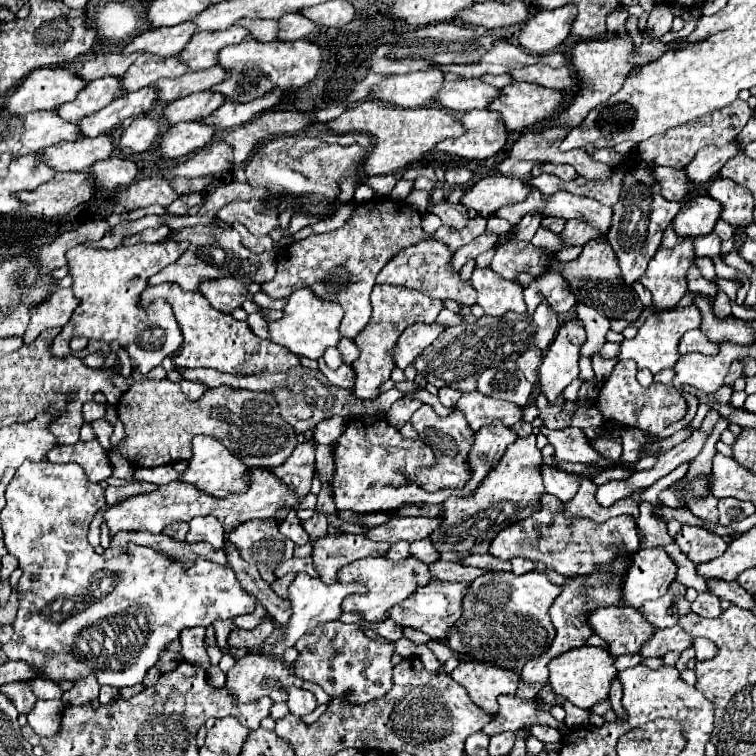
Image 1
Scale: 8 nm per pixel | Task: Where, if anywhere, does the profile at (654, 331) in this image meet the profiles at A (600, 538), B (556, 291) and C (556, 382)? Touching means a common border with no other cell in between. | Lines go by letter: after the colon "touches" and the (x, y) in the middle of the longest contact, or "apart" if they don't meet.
A: apart
B: apart
C: apart

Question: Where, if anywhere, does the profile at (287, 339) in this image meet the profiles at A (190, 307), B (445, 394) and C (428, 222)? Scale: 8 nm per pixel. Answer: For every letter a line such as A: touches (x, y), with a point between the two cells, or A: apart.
A: touches (284, 347)
B: apart
C: apart

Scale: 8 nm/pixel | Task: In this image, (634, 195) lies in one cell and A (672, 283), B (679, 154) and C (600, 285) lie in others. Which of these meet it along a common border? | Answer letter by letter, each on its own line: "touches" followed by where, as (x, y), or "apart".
A: touches (647, 264)
B: touches (644, 161)
C: touches (617, 262)

